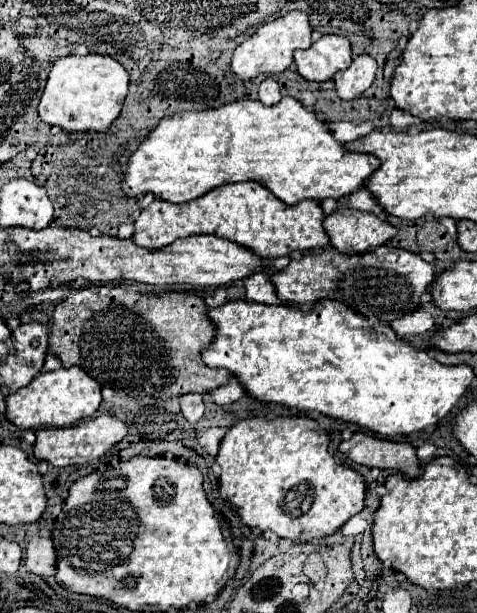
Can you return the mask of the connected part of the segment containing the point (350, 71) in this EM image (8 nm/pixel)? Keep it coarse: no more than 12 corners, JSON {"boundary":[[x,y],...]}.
{"boundary":[[355,57],[333,77],[341,99],[361,97],[373,83],[377,63]]}

